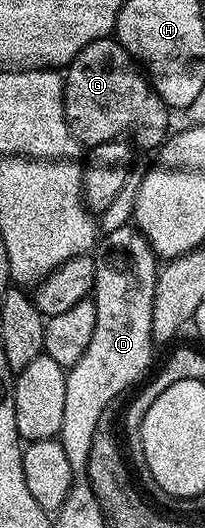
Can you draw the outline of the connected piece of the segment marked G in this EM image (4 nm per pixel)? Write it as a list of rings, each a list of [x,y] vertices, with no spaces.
[[[114,38],[89,42],[73,58],[63,78],[63,101],[69,130],[84,146],[118,140],[132,132],[136,145],[155,150],[169,135],[172,113],[167,103],[156,94],[140,65]]]

